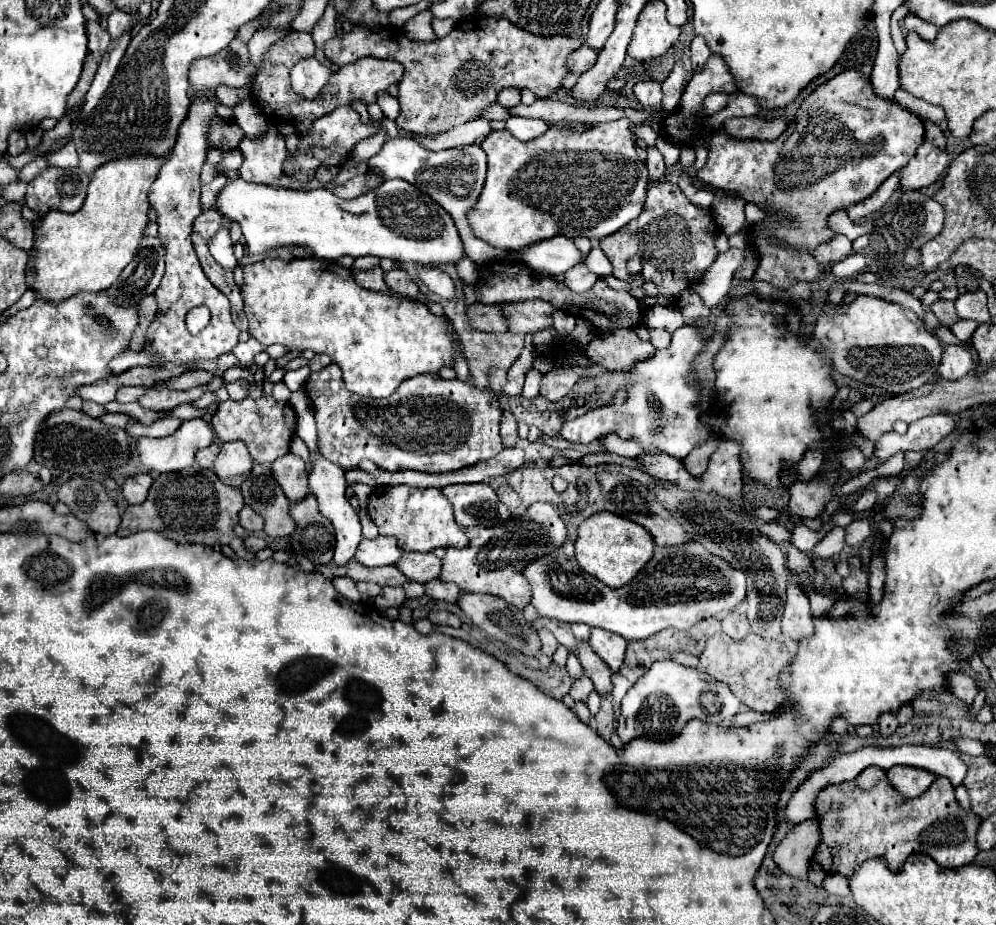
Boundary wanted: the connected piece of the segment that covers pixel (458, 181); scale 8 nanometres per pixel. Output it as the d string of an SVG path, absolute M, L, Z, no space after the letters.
M396 137L388 139L382 145L380 153L368 161L368 171L382 175L382 179L404 179L416 185L422 193L430 195L434 201L446 207L446 211L450 211L458 227L460 239L464 241L465 255L470 260L479 266L497 261L500 251L476 238L470 231L468 223L468 211L476 205L486 179L486 155L478 145L466 145L446 151L430 151L418 145L418 141L412 137Z

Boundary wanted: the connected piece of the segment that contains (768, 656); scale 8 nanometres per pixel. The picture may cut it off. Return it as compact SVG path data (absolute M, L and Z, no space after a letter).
M718 633L706 641L706 649L700 655L700 669L726 683L752 711L776 711L786 699L786 691L780 687L778 679L792 659L794 655L780 641L766 641L760 635L748 635L742 641L732 641L726 633Z

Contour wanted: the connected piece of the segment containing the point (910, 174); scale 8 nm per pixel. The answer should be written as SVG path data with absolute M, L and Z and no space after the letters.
M924 139L916 155L904 167L900 183L906 189L930 187L942 179L942 175L946 173L946 167L948 167L948 153L936 147L934 143L930 143L930 139Z

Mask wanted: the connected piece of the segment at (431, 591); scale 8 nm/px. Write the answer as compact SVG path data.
M434 579L434 581L426 583L426 595L430 599L438 599L438 601L446 601L446 603L456 605L460 589L456 585L452 585L452 583L442 583L442 581Z

